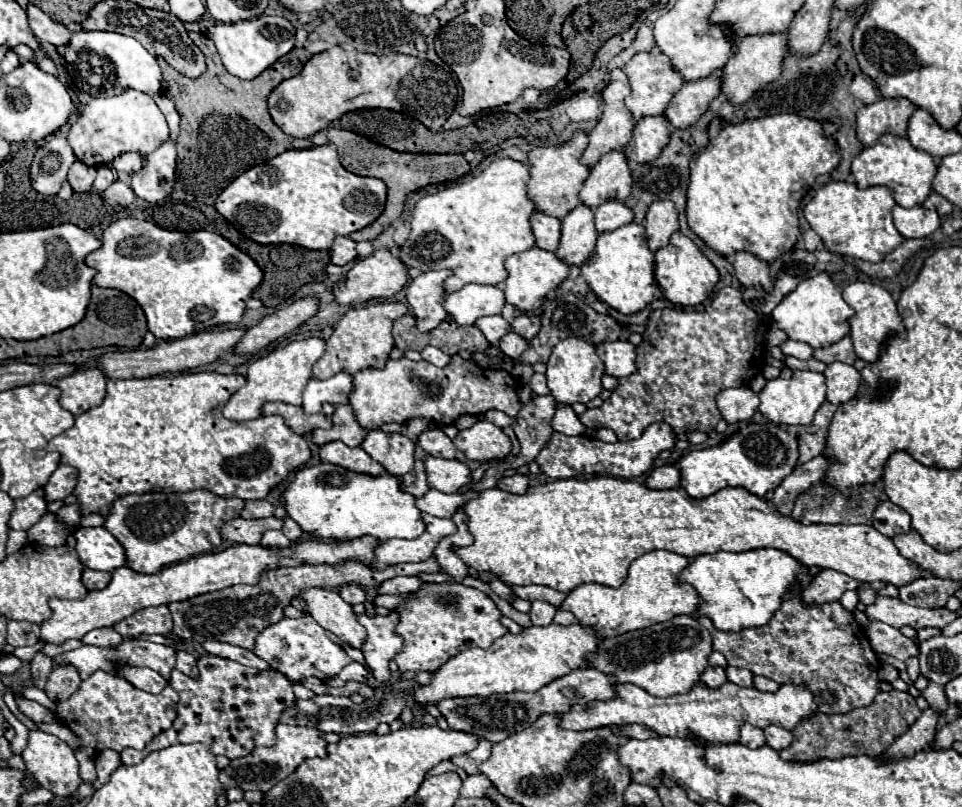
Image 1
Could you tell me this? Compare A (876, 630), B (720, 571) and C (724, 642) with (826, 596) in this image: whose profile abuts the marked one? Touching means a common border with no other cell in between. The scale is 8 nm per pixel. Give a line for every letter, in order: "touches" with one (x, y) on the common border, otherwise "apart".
A: apart
B: touches (808, 585)
C: touches (814, 601)

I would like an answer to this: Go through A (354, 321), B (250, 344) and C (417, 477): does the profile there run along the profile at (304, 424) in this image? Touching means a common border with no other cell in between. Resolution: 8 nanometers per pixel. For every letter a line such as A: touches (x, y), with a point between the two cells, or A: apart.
A: apart
B: apart
C: apart

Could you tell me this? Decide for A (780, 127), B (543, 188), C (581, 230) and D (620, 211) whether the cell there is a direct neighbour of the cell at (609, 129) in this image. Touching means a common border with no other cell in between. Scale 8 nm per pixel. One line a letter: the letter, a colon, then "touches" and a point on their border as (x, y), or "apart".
A: apart
B: touches (584, 151)
C: apart
D: apart

